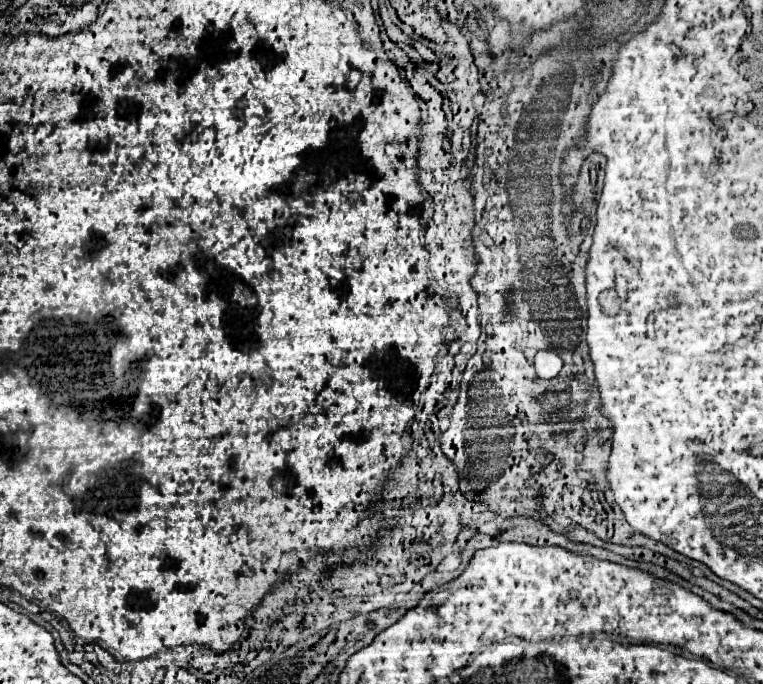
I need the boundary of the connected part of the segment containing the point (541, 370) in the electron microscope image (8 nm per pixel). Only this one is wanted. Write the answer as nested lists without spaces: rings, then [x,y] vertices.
[[[538,352],[536,354],[536,374],[540,378],[556,378],[564,366],[556,352]]]

